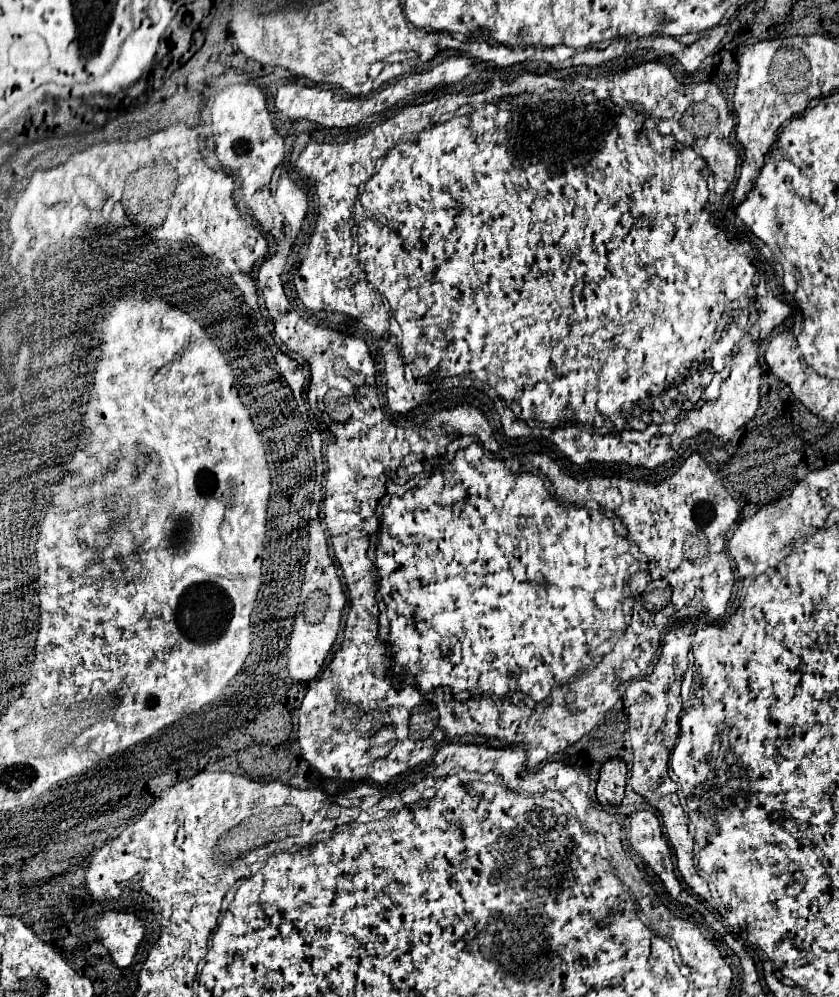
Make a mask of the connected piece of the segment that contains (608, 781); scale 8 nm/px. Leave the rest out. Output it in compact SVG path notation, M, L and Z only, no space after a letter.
M610 759L600 769L596 797L602 805L618 805L624 797L626 763L622 759Z

